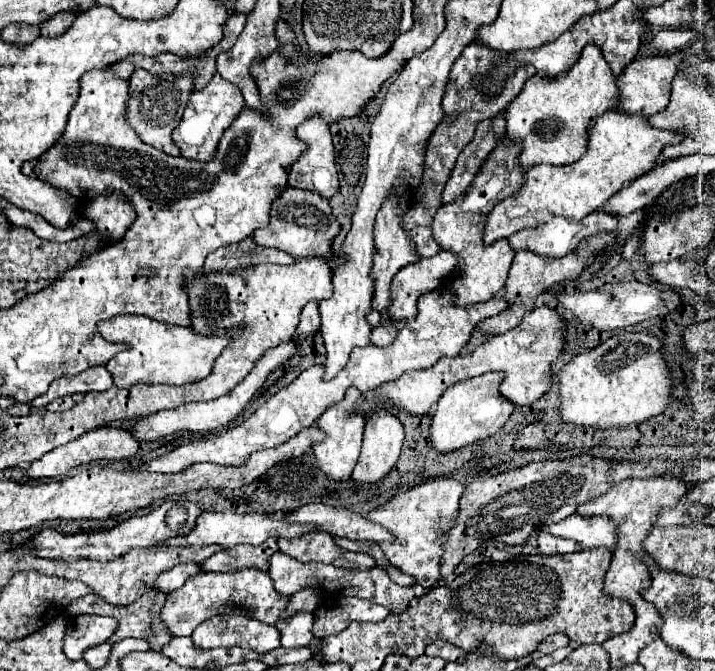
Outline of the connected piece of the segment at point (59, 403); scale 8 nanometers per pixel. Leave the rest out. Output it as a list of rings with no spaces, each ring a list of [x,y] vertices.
[[[72,394],[72,396],[66,396],[66,398],[56,398],[46,408],[48,410],[70,410],[74,404],[78,404],[82,400],[84,400],[84,394]]]

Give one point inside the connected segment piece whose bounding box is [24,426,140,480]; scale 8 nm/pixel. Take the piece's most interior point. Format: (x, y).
(109, 442)

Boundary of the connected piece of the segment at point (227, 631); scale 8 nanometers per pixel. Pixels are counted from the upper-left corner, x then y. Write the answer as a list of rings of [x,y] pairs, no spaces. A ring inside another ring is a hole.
[[[214,616],[194,630],[192,640],[198,648],[240,646],[264,654],[280,646],[280,630],[248,616]]]

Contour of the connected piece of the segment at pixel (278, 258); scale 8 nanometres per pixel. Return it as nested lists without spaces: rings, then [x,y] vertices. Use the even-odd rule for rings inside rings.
[[[252,236],[244,238],[238,244],[232,244],[230,248],[218,248],[212,252],[212,256],[206,258],[204,270],[216,272],[216,270],[236,270],[236,268],[250,268],[256,264],[292,264],[294,258],[288,256],[282,250],[276,248],[260,248],[252,240]]]

